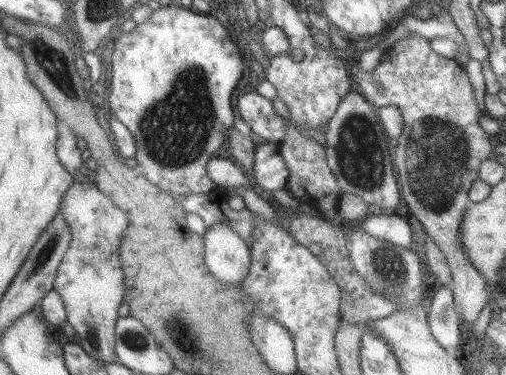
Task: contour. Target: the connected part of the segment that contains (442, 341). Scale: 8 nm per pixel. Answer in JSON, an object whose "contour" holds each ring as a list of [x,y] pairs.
{"contour":[[[436,286],[428,307],[427,323],[432,338],[440,348],[448,352],[458,352],[460,342],[459,319],[450,286]]]}

